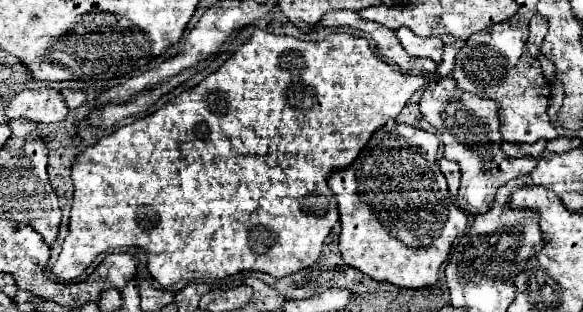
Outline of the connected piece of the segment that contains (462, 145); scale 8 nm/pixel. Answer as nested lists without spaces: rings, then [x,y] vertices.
[[[430,78],[420,98],[420,112],[424,120],[428,120],[440,132],[444,156],[460,164],[464,190],[474,190],[474,216],[478,212],[486,212],[486,208],[494,204],[494,196],[502,184],[534,170],[536,158],[508,158],[502,152],[502,136],[498,132],[498,104],[494,100],[460,92],[454,78]]]

